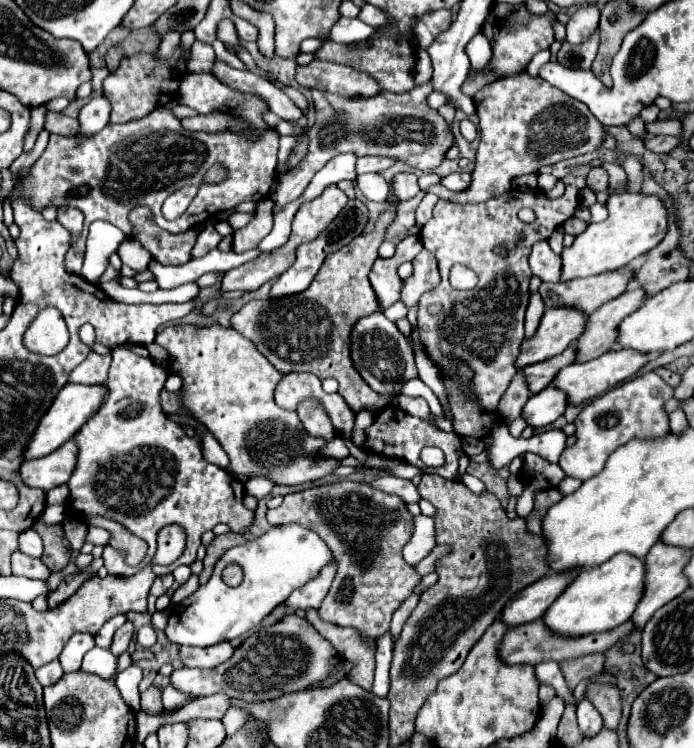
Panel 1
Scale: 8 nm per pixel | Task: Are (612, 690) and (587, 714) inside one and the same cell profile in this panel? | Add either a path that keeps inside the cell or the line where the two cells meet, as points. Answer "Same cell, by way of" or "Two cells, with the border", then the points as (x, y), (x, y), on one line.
Two cells, with the border (585, 697), (596, 707), (596, 710), (598, 710), (598, 712), (600, 712), (600, 714), (602, 715), (604, 727)

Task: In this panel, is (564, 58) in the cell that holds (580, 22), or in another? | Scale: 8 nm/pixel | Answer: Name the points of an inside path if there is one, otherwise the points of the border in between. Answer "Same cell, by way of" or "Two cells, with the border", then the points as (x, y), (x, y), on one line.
Two cells, with the border (566, 41), (573, 45), (582, 44), (582, 42), (589, 40), (589, 37), (593, 36), (593, 33), (599, 31)

